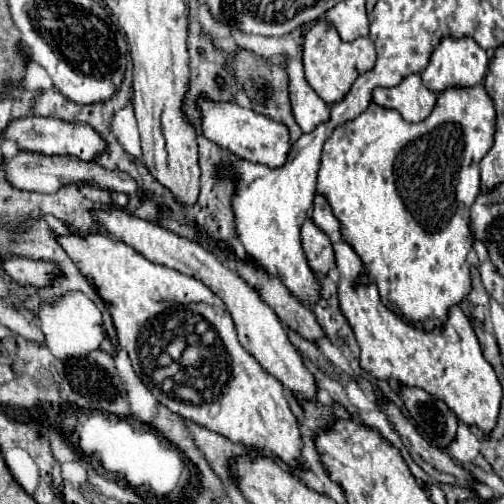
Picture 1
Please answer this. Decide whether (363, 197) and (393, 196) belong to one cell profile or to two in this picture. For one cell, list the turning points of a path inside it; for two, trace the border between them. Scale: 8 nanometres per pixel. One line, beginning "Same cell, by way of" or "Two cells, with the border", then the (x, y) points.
Same cell, by way of (375, 200)

